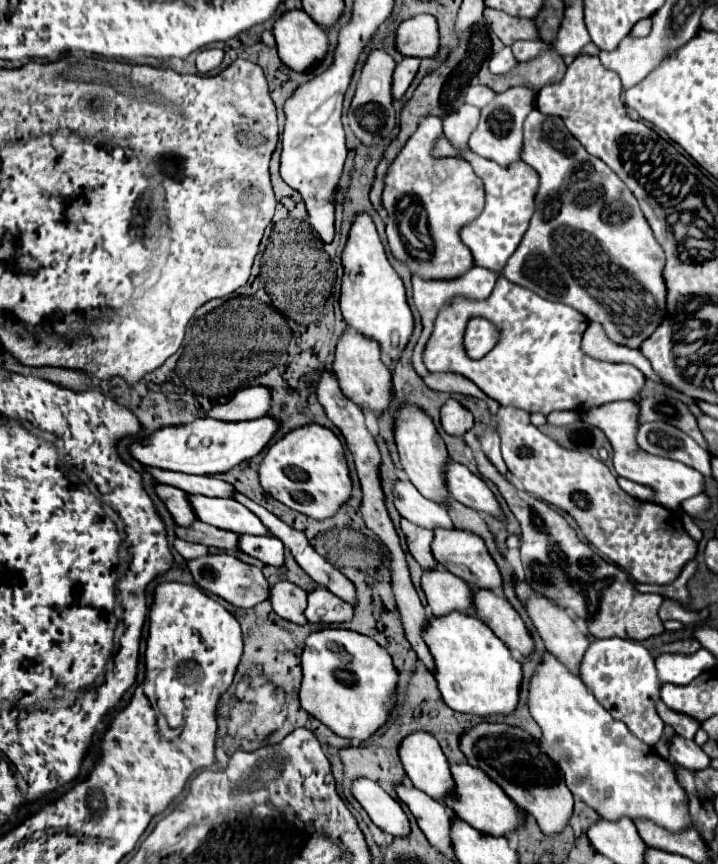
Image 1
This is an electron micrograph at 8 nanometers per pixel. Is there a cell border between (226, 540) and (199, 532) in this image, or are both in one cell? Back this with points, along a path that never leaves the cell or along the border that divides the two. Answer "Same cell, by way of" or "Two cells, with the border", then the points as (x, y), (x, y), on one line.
Same cell, by way of (212, 540)

